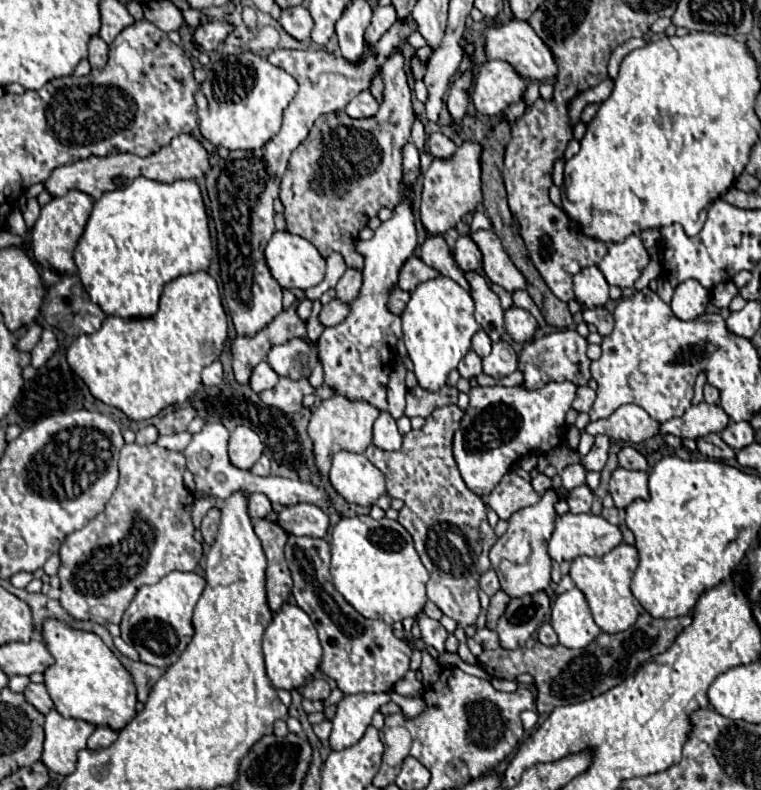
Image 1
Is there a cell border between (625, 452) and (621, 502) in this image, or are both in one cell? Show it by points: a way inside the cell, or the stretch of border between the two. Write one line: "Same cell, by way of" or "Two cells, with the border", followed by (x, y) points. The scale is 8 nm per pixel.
Two cells, with the border (619, 466), (629, 470), (648, 471)

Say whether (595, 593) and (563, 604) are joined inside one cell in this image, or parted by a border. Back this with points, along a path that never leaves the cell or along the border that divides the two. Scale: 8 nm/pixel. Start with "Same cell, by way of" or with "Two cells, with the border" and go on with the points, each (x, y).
Two cells, with the border (575, 586), (586, 596), (594, 621), (603, 632)

